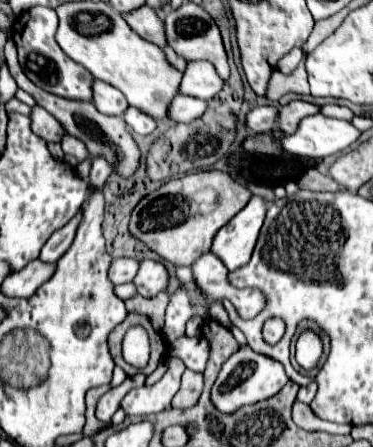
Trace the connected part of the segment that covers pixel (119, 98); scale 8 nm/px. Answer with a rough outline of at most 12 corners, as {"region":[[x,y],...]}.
{"region":[[99,79],[93,103],[105,115],[123,115],[123,93]]}

